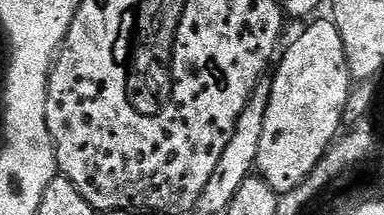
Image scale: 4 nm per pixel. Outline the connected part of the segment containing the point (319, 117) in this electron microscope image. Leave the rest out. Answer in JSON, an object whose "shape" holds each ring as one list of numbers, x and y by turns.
{"shape":[[331,18,315,20,311,21,313,24,288,49,287,47,283,49,275,65,276,77,270,80,266,123,262,126,262,143,258,145,255,171,277,194,302,186,302,182,312,173,314,166,318,166,320,159,332,147,344,124,346,102,354,87,346,62,342,34,338,34,335,20]]}

